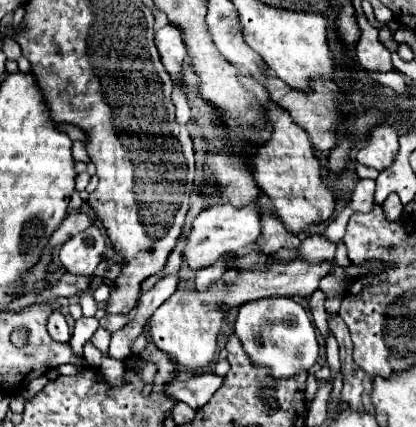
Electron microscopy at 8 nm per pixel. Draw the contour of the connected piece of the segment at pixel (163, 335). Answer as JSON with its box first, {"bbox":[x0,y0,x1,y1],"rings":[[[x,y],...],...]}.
{"bbox":[150,261,334,371],"rings":[[[290,261],[290,263],[268,263],[268,265],[254,265],[250,269],[240,269],[240,275],[232,281],[232,283],[226,283],[224,277],[216,283],[212,283],[208,287],[208,291],[196,291],[196,289],[178,289],[174,295],[170,295],[162,307],[152,315],[150,319],[150,337],[154,341],[154,345],[158,349],[162,349],[164,353],[172,355],[172,359],[180,365],[180,367],[186,367],[190,371],[204,371],[206,367],[210,367],[212,359],[214,359],[214,351],[216,351],[216,341],[218,341],[218,331],[220,331],[220,325],[222,325],[222,319],[224,319],[224,313],[234,309],[234,307],[240,307],[242,303],[246,301],[252,301],[252,299],[264,299],[264,297],[308,297],[312,295],[316,289],[318,289],[318,283],[322,277],[334,273],[334,265],[330,261],[322,261],[322,263],[306,263],[306,261]]]}

